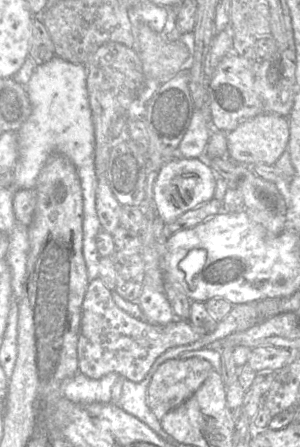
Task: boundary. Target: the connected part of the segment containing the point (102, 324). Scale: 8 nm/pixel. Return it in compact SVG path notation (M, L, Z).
M99 276L89 282L83 300L77 345L79 372L92 379L117 373L120 377L139 382L146 377L157 357L166 350L196 342L208 334L189 319L174 319L167 324L150 324L133 317L117 306L112 291Z

